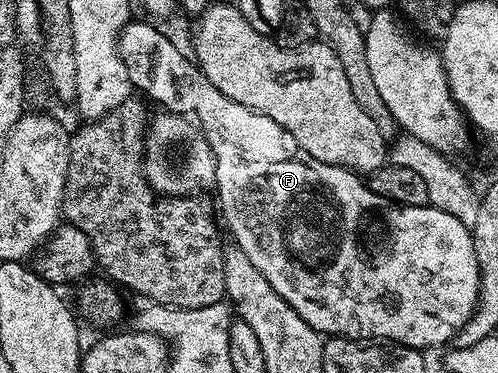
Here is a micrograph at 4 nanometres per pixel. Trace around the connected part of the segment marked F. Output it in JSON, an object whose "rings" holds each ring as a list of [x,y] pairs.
{"rings":[[[131,21],[127,23],[126,26],[120,31],[119,46],[121,59],[126,65],[126,70],[129,74],[130,81],[132,82],[133,88],[135,88],[137,92],[141,91],[141,93],[139,92],[141,96],[149,95],[154,102],[161,103],[159,106],[163,108],[163,110],[173,113],[191,113],[194,116],[195,122],[198,124],[200,130],[204,132],[206,141],[214,153],[214,161],[216,162],[216,185],[214,188],[214,194],[220,198],[220,211],[222,214],[224,214],[225,223],[223,223],[223,226],[226,228],[226,231],[226,226],[228,226],[228,231],[230,234],[232,234],[231,242],[235,244],[235,246],[240,247],[242,249],[242,253],[246,253],[246,257],[250,257],[250,262],[254,264],[254,269],[258,269],[258,273],[262,273],[262,277],[266,277],[266,281],[270,281],[270,285],[274,285],[276,292],[279,293],[281,297],[284,298],[284,300],[286,300],[287,303],[290,304],[291,307],[296,310],[296,312],[298,312],[303,319],[306,320],[306,322],[308,322],[316,331],[323,333],[325,336],[343,337],[345,339],[354,339],[357,341],[387,341],[389,343],[398,343],[401,347],[414,347],[417,349],[425,349],[424,347],[440,347],[443,345],[443,343],[451,344],[453,340],[455,340],[456,334],[463,329],[463,327],[466,325],[466,321],[476,311],[476,302],[480,300],[480,270],[478,269],[478,257],[474,253],[474,241],[472,240],[472,232],[469,227],[462,224],[461,221],[458,221],[458,218],[451,216],[450,213],[443,212],[439,205],[429,205],[426,207],[401,207],[399,205],[388,205],[385,206],[386,209],[384,211],[384,247],[386,250],[388,250],[388,252],[386,252],[385,255],[378,256],[377,259],[372,259],[371,249],[364,244],[364,242],[366,242],[368,239],[367,233],[364,231],[359,231],[359,229],[356,227],[352,227],[348,232],[344,232],[344,211],[340,207],[332,207],[332,195],[330,192],[328,192],[328,187],[356,187],[359,185],[359,183],[361,186],[361,176],[356,173],[350,173],[349,168],[335,167],[334,165],[323,163],[314,157],[310,157],[309,155],[301,153],[298,141],[289,133],[289,131],[287,131],[285,127],[278,125],[278,121],[274,121],[268,115],[265,115],[263,110],[242,105],[231,94],[223,95],[223,93],[220,92],[219,89],[216,88],[215,85],[212,84],[211,81],[208,80],[207,77],[204,76],[203,73],[200,72],[199,69],[196,68],[195,65],[183,55],[182,52],[180,52],[179,45],[176,44],[174,40],[167,39],[167,37],[155,27],[157,24],[155,22],[152,23],[137,23],[137,21]]]}

